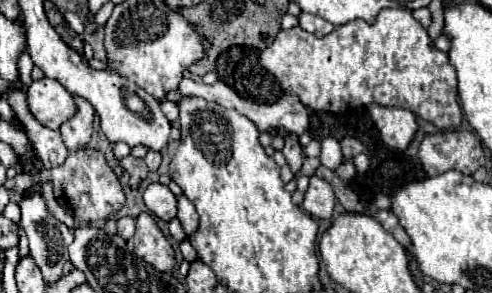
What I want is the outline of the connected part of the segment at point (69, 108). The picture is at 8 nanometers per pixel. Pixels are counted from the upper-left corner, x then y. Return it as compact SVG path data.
M48 77L32 81L28 89L28 105L32 115L50 129L60 129L60 125L78 111L74 95L68 93L56 79Z

